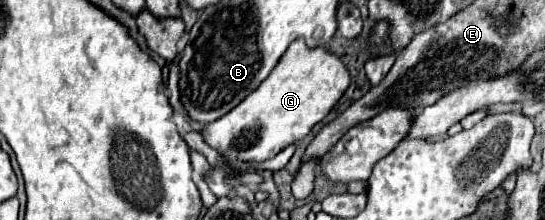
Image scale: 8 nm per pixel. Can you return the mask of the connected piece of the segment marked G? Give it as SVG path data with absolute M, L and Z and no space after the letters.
M297 39L261 87L257 87L253 95L247 95L241 101L241 107L229 111L225 119L205 125L201 135L207 145L217 149L231 163L261 163L273 159L273 155L303 139L315 123L325 119L345 93L349 81L347 67L339 57L331 55L325 47L307 49L305 43Z

